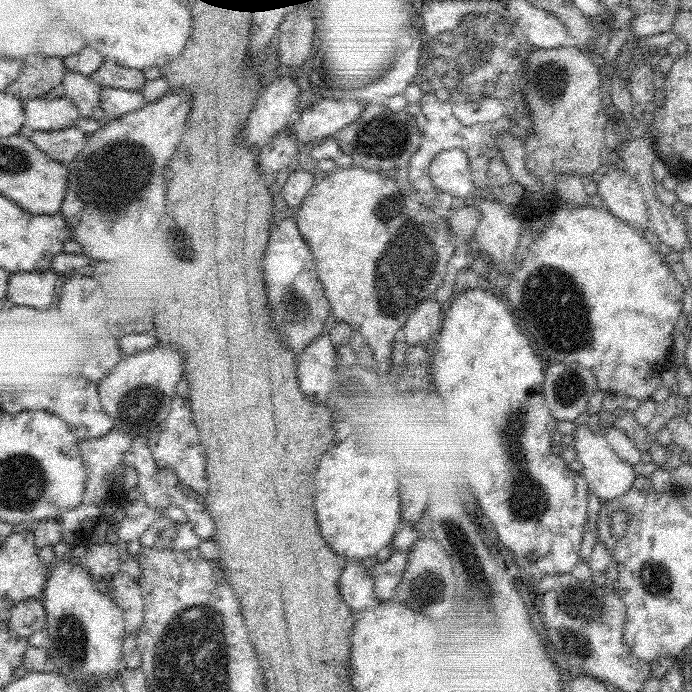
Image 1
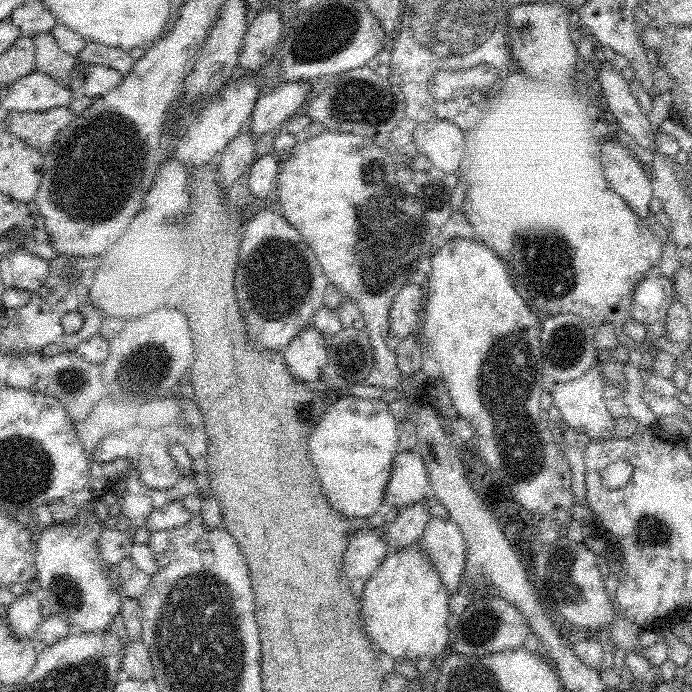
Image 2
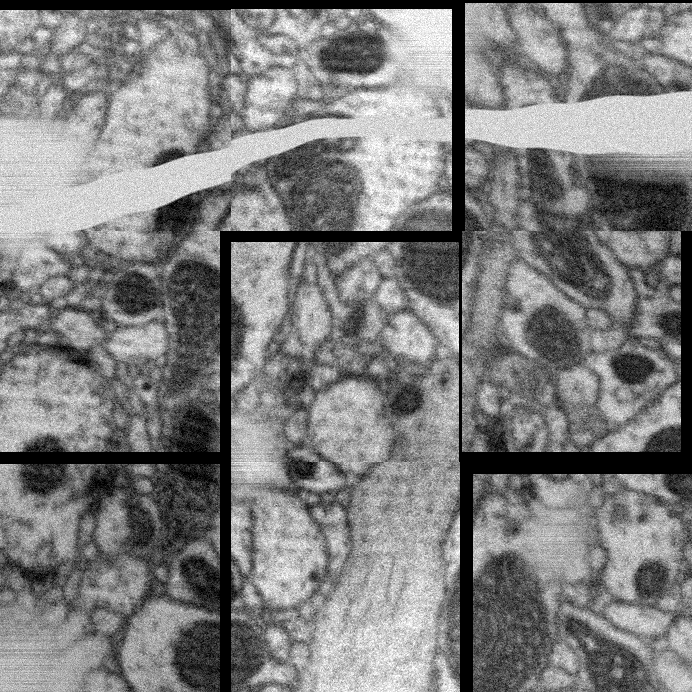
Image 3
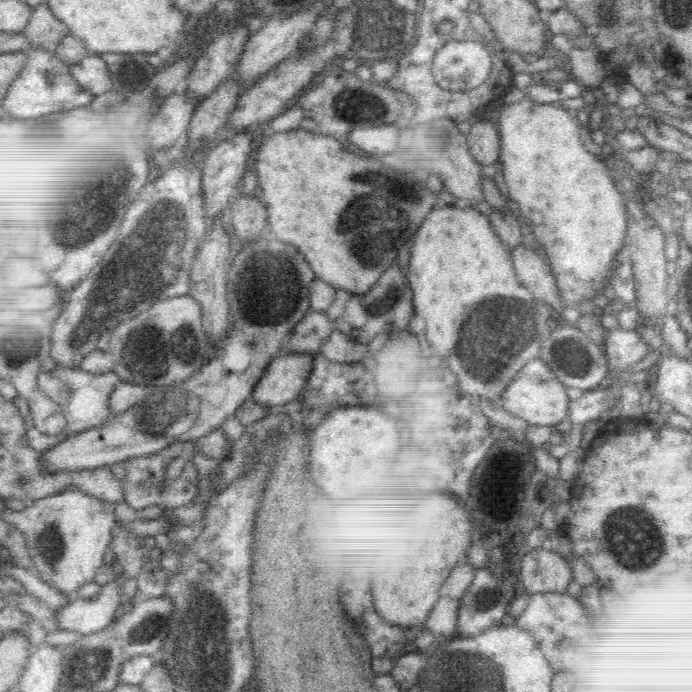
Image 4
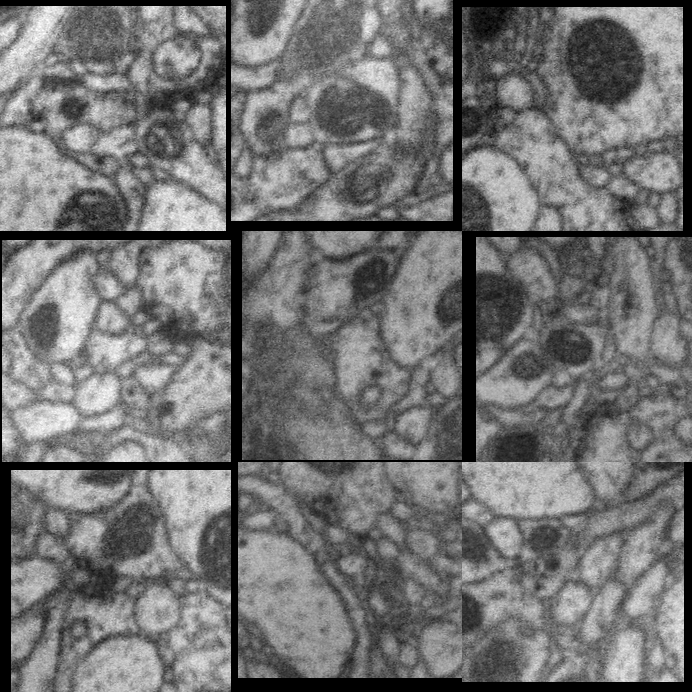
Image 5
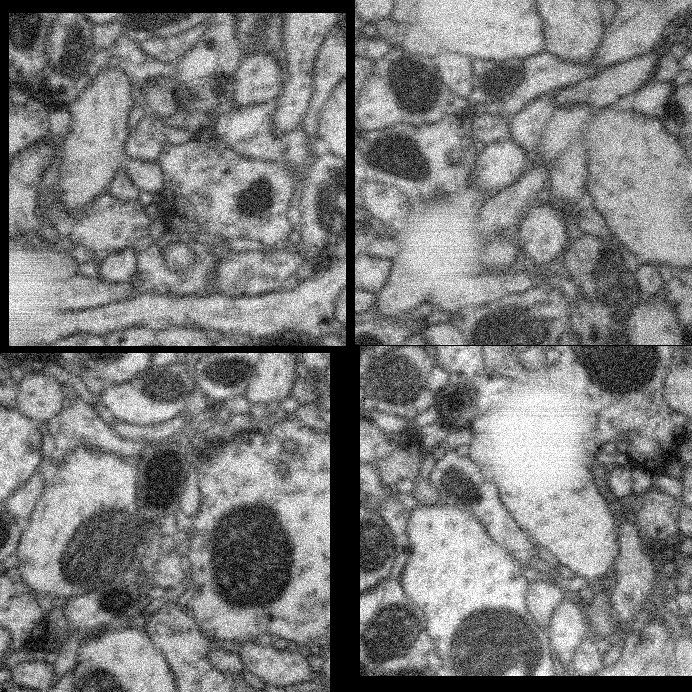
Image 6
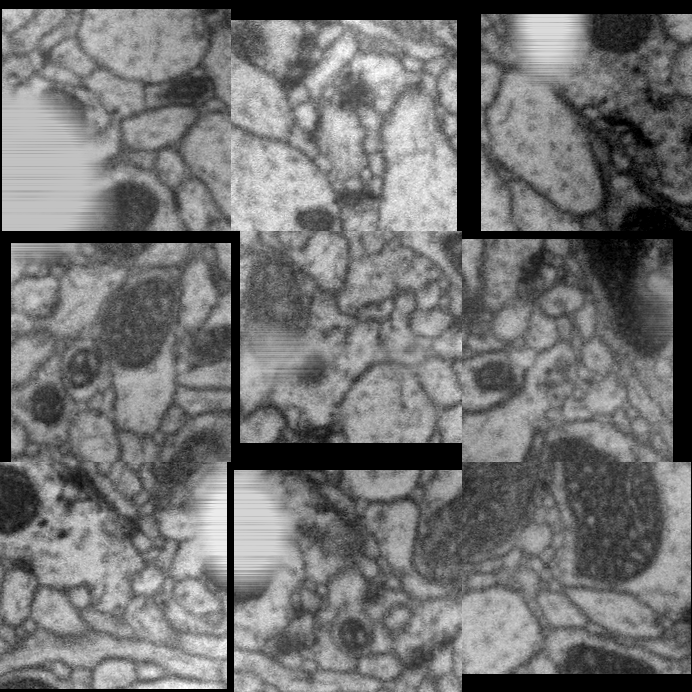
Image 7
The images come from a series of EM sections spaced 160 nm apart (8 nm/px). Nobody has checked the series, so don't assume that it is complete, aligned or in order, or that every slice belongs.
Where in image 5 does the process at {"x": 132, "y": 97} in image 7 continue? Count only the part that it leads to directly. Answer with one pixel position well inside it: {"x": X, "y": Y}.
{"x": 505, "y": 534}

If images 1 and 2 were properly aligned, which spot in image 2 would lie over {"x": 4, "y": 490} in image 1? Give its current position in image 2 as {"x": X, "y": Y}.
{"x": 3, "y": 472}

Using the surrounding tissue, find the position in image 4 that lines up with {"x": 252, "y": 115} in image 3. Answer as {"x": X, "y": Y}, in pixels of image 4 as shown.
{"x": 459, "y": 172}

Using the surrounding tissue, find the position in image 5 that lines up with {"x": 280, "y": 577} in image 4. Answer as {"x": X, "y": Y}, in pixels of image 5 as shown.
{"x": 284, "y": 342}

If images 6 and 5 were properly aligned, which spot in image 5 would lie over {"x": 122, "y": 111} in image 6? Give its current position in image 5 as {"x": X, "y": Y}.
{"x": 318, "y": 213}

